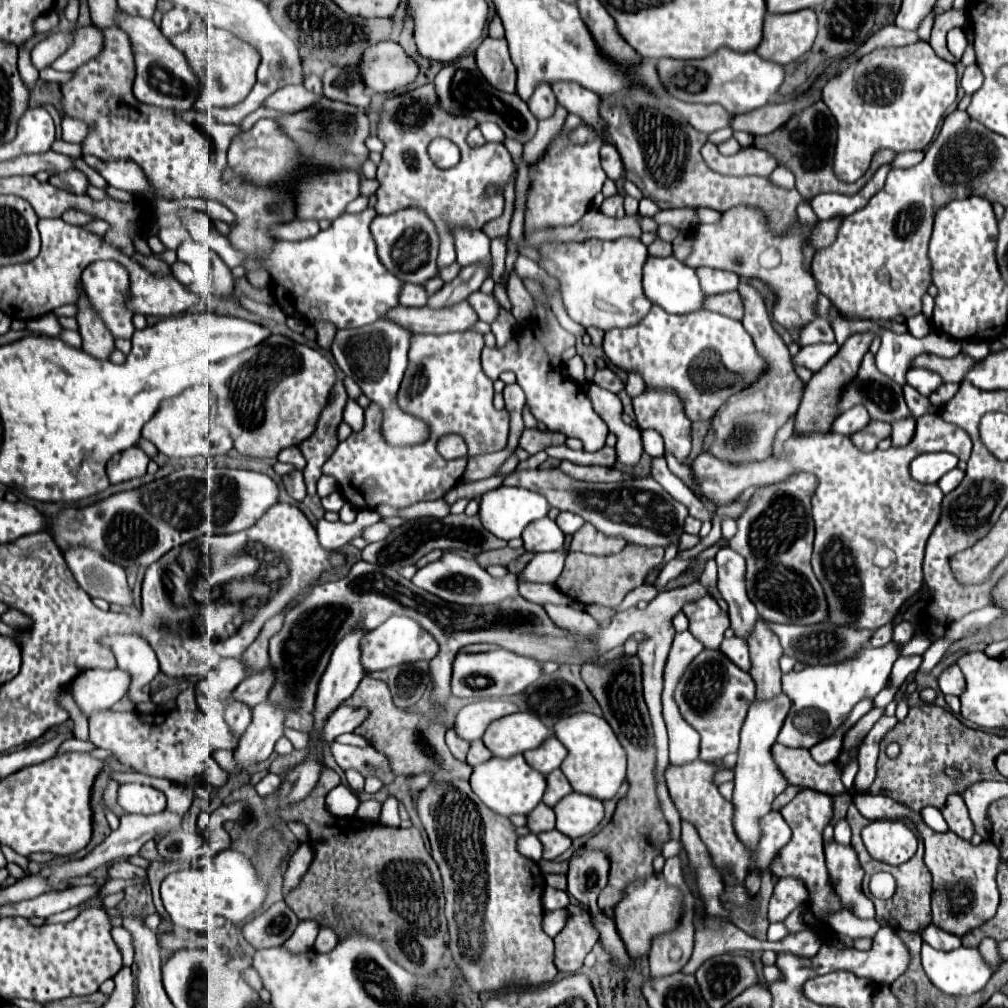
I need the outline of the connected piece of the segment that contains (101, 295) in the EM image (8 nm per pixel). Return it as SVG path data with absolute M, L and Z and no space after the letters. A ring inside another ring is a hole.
M93 262L87 266L87 270L81 276L83 286L87 296L91 298L91 304L99 310L99 316L103 318L105 326L111 330L111 334L115 338L131 338L131 334L135 332L133 326L133 316L135 312L127 306L127 298L129 298L129 272L125 272L125 268L119 262Z

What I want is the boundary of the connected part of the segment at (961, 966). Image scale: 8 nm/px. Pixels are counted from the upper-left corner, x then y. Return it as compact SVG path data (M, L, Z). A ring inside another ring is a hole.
M923 942L921 958L923 958L923 968L925 968L925 974L929 976L929 980L941 992L951 994L951 996L971 996L975 992L981 992L993 974L989 964L979 956L977 948L963 946L963 948L957 948L951 952L941 952L941 950L933 950L927 942Z

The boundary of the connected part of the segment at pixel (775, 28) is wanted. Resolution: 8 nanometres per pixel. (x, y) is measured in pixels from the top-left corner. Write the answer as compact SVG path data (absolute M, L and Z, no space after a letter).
M813 10L791 14L767 14L763 40L755 50L761 58L781 66L795 62L811 50L817 36L817 16Z

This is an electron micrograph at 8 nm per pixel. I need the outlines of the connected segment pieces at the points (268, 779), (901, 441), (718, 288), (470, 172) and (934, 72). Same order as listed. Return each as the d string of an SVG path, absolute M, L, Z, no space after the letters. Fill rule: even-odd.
M267 774L267 776L255 786L255 790L259 792L259 796L267 796L267 794L275 792L279 786L281 786L281 778L279 778L277 774Z
M903 418L897 422L891 422L891 440L893 446L905 446L915 432L915 418Z
M699 268L697 276L701 280L701 288L707 294L723 294L739 288L739 276L733 272L723 270L711 270L711 268Z
M425 84L401 96L389 98L383 106L381 124L377 130L377 136L385 144L385 150L383 160L377 166L377 180L381 182L381 186L377 190L375 210L377 214L393 214L411 206L423 208L423 212L427 212L427 216L439 232L439 270L456 261L451 228L465 226L472 230L480 229L493 218L499 218L505 206L503 190L515 174L511 154L501 142L487 142L479 148L467 146L465 136L471 130L471 126L475 126L475 120L469 120L465 116L451 116L437 108L433 84ZM439 136L449 138L453 144L459 146L461 162L455 168L441 170L429 160L427 146L433 138ZM491 184L499 188L499 194L493 198L487 196L487 186Z
M919 40L911 46L881 48L863 56L847 72L833 78L823 88L821 98L839 124L835 174L843 182L855 182L867 172L873 154L881 148L893 152L927 148L947 108L957 98L957 70Z

